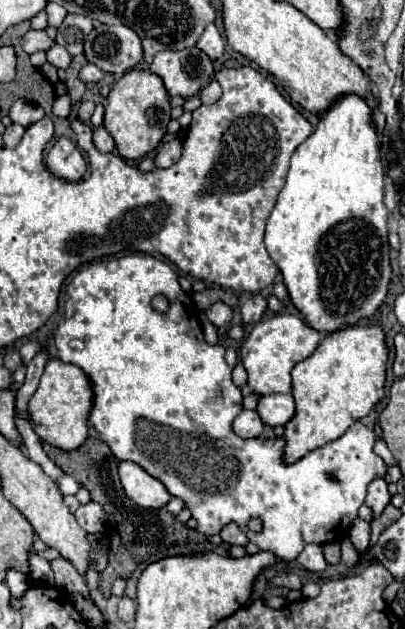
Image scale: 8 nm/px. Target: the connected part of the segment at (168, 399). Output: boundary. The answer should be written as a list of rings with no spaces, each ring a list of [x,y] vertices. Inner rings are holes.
[[[128,254],[128,256],[122,256],[120,258],[114,258],[111,260],[104,260],[104,262],[96,262],[96,264],[90,264],[82,270],[76,272],[76,276],[70,280],[68,288],[66,288],[66,308],[64,308],[64,320],[62,324],[56,328],[56,348],[58,348],[58,356],[62,362],[70,362],[78,368],[84,370],[84,374],[88,376],[90,384],[92,384],[92,392],[94,392],[94,398],[92,398],[92,410],[90,410],[90,424],[96,428],[96,432],[102,436],[102,440],[110,446],[112,454],[118,458],[118,460],[132,460],[136,464],[140,464],[150,476],[158,478],[172,496],[178,496],[184,500],[184,504],[190,508],[192,516],[198,520],[198,532],[202,532],[204,536],[210,536],[210,534],[218,534],[222,530],[224,524],[228,522],[236,522],[244,534],[248,536],[250,542],[254,542],[260,550],[268,550],[272,552],[276,558],[280,558],[282,562],[294,562],[300,554],[300,550],[304,550],[306,544],[328,544],[328,542],[342,542],[346,536],[348,536],[348,530],[352,526],[352,522],[356,520],[358,516],[358,508],[364,504],[364,498],[366,498],[366,486],[376,478],[376,476],[384,476],[386,474],[386,464],[382,458],[378,458],[374,452],[372,452],[372,446],[376,442],[376,432],[366,428],[362,422],[354,422],[348,432],[322,446],[322,448],[316,448],[312,450],[310,454],[306,454],[302,460],[286,466],[282,464],[282,446],[284,446],[284,440],[282,438],[268,438],[268,440],[262,440],[262,438],[250,438],[250,440],[242,440],[238,438],[234,432],[232,432],[232,422],[234,418],[242,412],[242,394],[240,390],[232,384],[232,368],[226,364],[224,360],[224,348],[222,346],[208,346],[202,338],[202,326],[200,326],[200,318],[198,318],[198,308],[194,306],[192,308],[192,298],[180,288],[178,280],[176,280],[176,272],[170,264],[154,258],[154,256],[148,256],[148,254]],[[156,294],[162,294],[168,298],[170,302],[170,308],[168,312],[156,312],[150,304],[150,300],[156,296]],[[328,472],[334,472],[336,474],[336,482],[328,480],[326,474]],[[250,518],[262,518],[264,522],[264,530],[260,534],[254,534],[248,530],[248,520]]]

